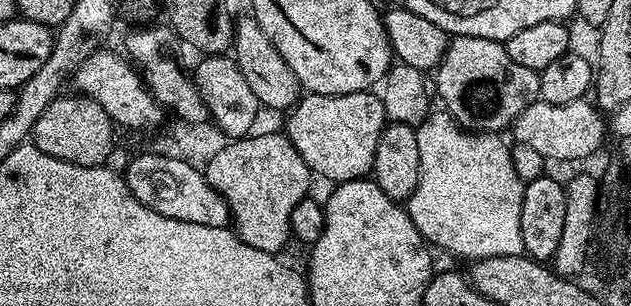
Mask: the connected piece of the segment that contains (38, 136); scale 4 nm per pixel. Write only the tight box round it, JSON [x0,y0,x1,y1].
[31,92,117,166]

